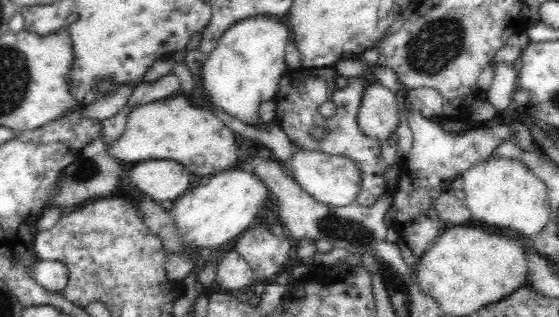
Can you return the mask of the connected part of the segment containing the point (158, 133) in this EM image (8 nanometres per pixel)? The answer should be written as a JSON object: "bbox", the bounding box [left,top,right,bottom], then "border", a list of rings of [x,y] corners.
{"bbox":[107,94,243,180],"border":[[[172,94],[152,103],[137,105],[131,112],[124,133],[107,144],[107,152],[123,164],[155,159],[178,160],[195,180],[201,177],[205,180],[219,171],[243,165],[243,155],[235,140],[235,133],[210,110],[194,103],[188,95]]]}

